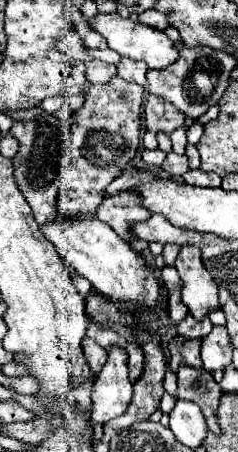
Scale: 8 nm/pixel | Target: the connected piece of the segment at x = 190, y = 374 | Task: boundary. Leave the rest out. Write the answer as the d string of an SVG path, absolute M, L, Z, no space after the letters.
M180 366L176 376L178 376L178 398L196 402L202 408L208 428L218 432L218 422L214 420L214 408L218 408L218 400L222 396L218 382L204 368L190 366Z

